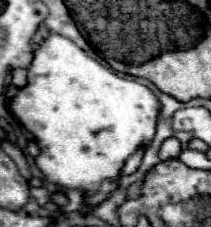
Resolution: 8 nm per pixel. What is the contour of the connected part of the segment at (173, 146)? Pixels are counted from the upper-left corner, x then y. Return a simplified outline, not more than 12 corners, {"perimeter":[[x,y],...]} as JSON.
{"perimeter":[[175,137],[161,145],[159,157],[163,161],[177,159],[181,151],[181,141]]}

